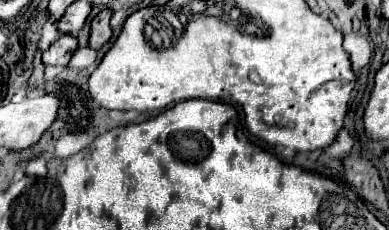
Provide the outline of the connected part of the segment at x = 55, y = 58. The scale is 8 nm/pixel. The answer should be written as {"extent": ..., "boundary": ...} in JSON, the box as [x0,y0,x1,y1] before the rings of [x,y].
{"extent":[42,35,78,65],"boundary":[[[60,35],[48,51],[42,53],[44,65],[68,65],[74,51],[78,47],[78,39],[72,35]]]}

